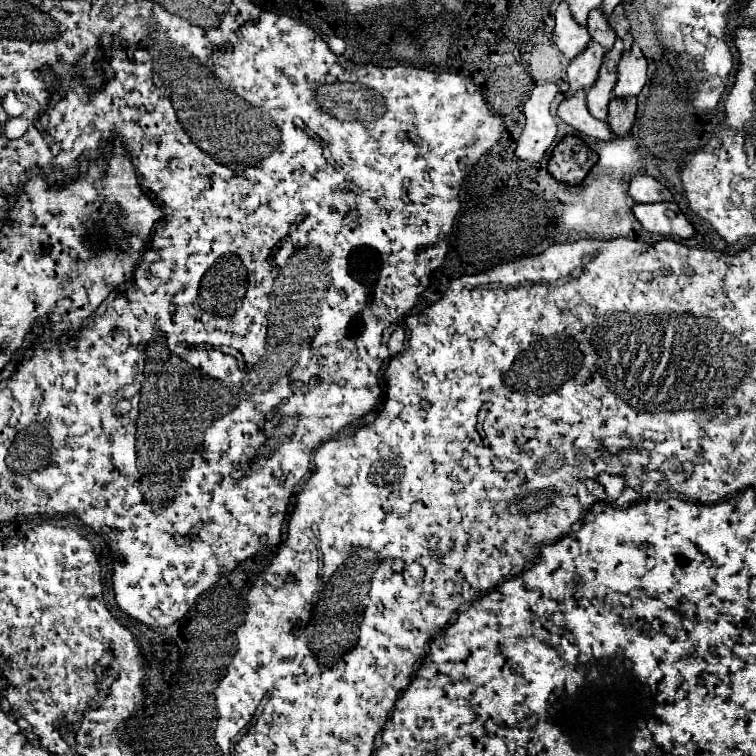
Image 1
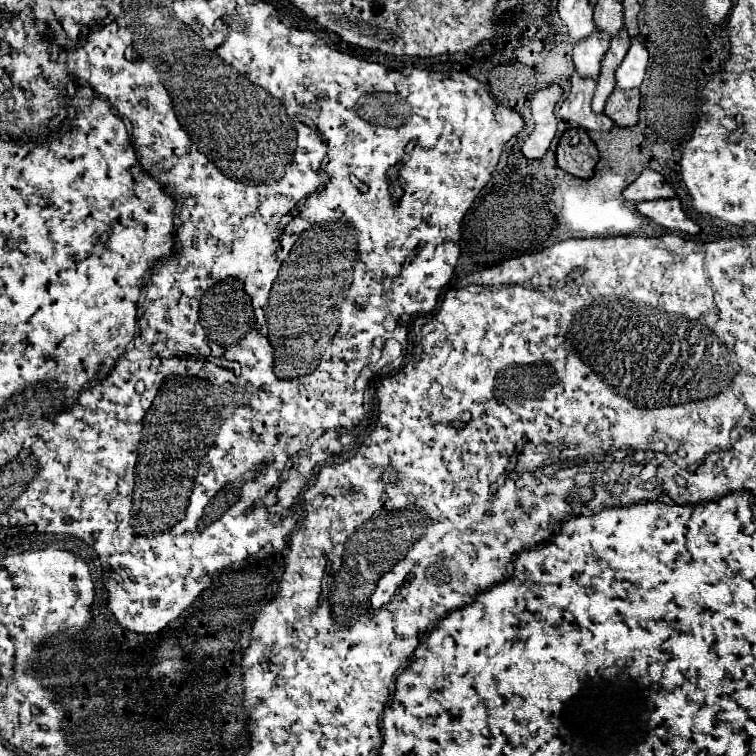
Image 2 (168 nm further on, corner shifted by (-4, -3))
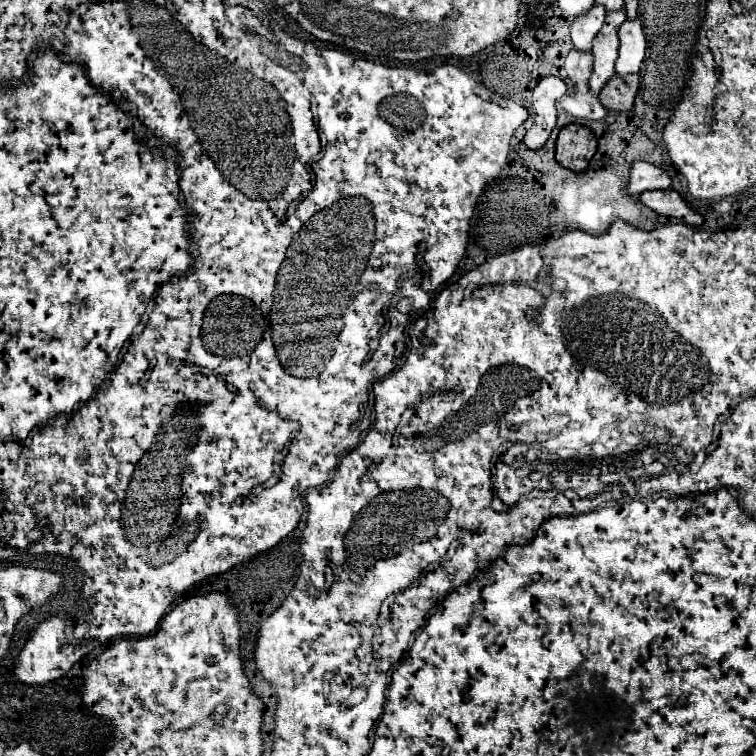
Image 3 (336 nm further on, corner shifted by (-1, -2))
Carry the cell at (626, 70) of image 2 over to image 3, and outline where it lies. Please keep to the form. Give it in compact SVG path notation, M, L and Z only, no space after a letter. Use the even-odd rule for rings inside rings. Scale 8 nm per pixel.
M639 19L625 21L619 29L619 57L615 63L617 75L629 75L629 73L639 73L641 63L645 59L645 49L647 49L647 39L643 35Z

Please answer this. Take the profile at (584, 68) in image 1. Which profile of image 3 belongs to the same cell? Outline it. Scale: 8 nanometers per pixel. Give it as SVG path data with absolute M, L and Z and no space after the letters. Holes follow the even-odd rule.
M595 5L591 9L591 13L585 13L585 17L577 17L577 21L573 21L571 41L573 41L573 47L577 51L585 51L585 53L591 51L593 39L605 21L605 13L607 11L601 9L601 5Z

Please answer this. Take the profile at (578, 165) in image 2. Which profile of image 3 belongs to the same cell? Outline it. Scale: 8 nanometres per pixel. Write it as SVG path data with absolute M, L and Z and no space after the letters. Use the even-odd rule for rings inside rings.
M571 123L559 131L555 159L565 169L583 173L589 167L589 161L595 155L595 151L597 151L597 141L587 127Z

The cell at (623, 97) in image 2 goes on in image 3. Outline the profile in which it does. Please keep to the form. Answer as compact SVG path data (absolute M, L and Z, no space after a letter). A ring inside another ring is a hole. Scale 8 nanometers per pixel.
M639 75L629 77L611 77L603 91L599 93L599 101L607 111L631 111L633 99L639 91Z

